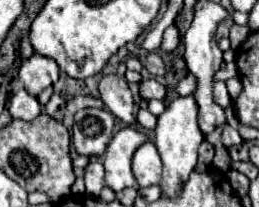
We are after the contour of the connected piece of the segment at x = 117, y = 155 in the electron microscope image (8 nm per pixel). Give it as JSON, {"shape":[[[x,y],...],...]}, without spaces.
{"shape":[[[120,129],[106,153],[102,155],[102,163],[106,167],[106,185],[114,191],[122,191],[126,187],[136,187],[136,179],[132,175],[132,155],[136,149],[148,141],[148,135],[134,129]]]}

